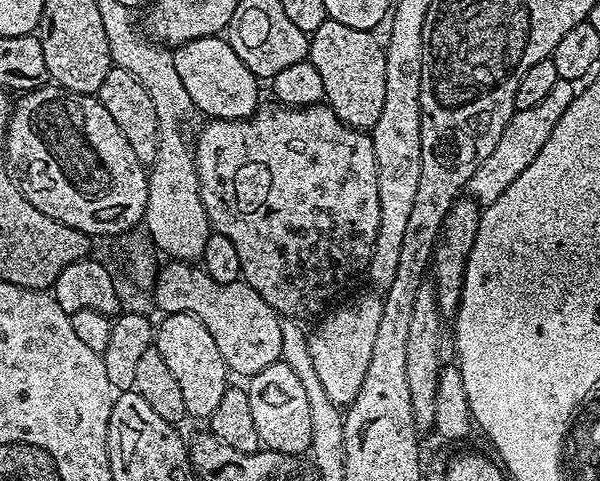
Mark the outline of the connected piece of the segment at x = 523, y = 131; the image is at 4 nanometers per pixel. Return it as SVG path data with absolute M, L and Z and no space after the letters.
M558 79L551 88L551 93L547 93L547 97L543 97L543 101L539 101L539 105L531 105L531 109L514 111L507 129L503 129L503 137L499 137L499 145L495 145L494 151L487 156L487 161L483 161L483 165L479 165L479 169L475 169L477 194L471 197L474 203L482 208L490 207L496 201L493 195L499 198L505 192L507 185L511 185L515 181L515 177L519 177L523 173L523 169L527 169L531 165L531 161L537 159L537 154L545 150L547 137L551 137L553 130L561 126L563 113L569 111L569 107L574 101L574 84L565 79Z

